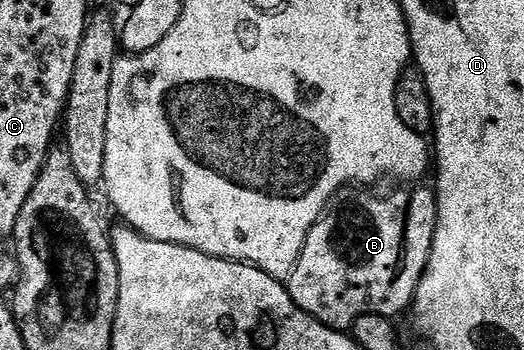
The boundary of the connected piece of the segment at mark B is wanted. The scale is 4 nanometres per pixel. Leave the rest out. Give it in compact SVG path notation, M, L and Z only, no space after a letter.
M347 186L334 197L332 203L323 212L322 217L312 226L308 238L304 242L304 250L296 262L296 266L290 271L288 277L288 287L290 297L304 310L309 316L314 316L321 324L326 324L329 328L339 330L353 329L354 323L362 316L384 316L387 318L398 318L402 311L409 309L414 302L422 275L426 272L428 258L432 254L434 245L434 235L438 226L438 198L433 187L418 188L422 186L410 186L407 192L394 192L391 196L377 196L374 190L367 190L362 186Z

